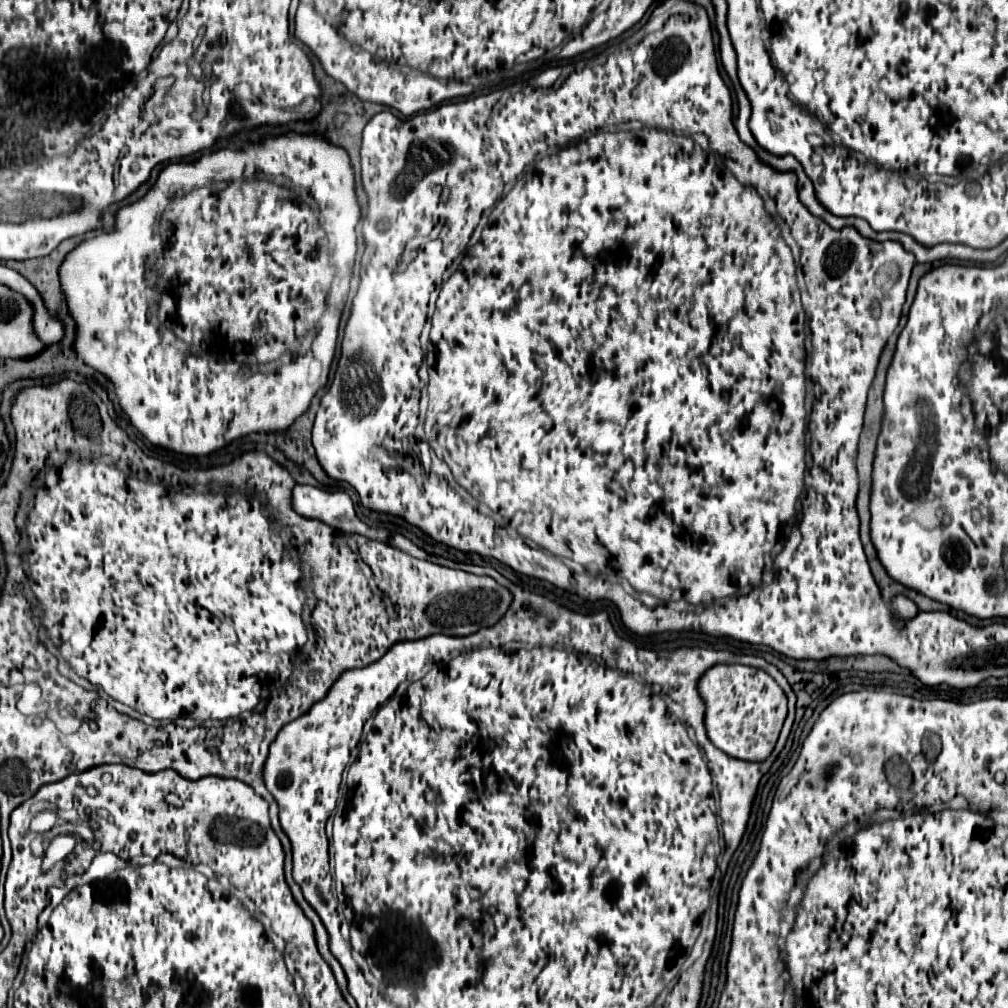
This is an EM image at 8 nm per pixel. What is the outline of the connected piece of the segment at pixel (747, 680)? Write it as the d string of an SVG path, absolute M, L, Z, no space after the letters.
M741 664L713 666L699 680L699 692L707 704L707 736L717 748L749 762L763 762L773 752L787 716L787 696L767 672Z

